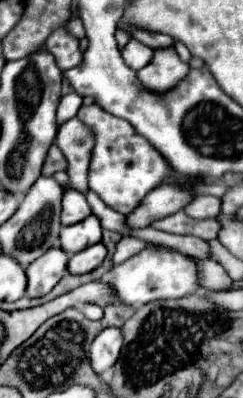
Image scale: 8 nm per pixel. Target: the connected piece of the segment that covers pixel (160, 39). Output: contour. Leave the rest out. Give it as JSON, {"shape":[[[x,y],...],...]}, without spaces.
{"shape":[[[138,30],[132,34],[136,40],[140,40],[142,44],[154,48],[154,50],[166,50],[166,48],[174,48],[174,40],[166,34],[152,34],[152,32],[144,32],[144,30]]]}

